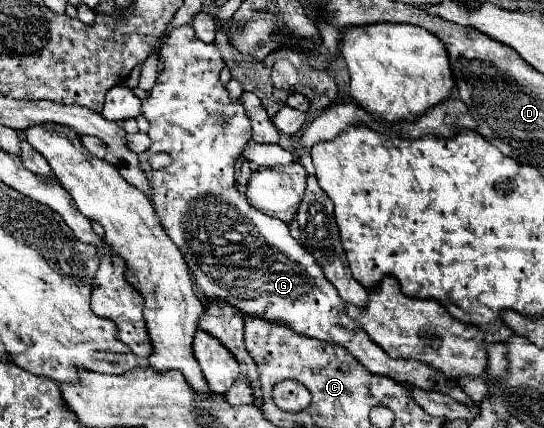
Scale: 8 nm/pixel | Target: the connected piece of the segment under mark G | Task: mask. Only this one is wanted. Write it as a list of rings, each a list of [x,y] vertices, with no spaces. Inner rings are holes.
[[[181,25],[173,29],[171,35],[167,37],[165,45],[159,51],[159,61],[163,63],[163,71],[159,73],[157,83],[151,89],[151,95],[143,99],[143,117],[151,125],[149,129],[151,147],[139,155],[139,167],[141,171],[147,173],[151,181],[153,207],[161,219],[165,233],[179,247],[191,269],[191,275],[197,285],[197,295],[209,301],[223,301],[239,309],[241,315],[265,317],[265,321],[287,325],[299,335],[341,345],[371,373],[393,377],[397,383],[417,385],[425,391],[437,389],[461,401],[463,405],[471,405],[467,393],[457,389],[457,385],[439,371],[433,371],[431,367],[419,361],[391,359],[379,345],[373,345],[373,341],[361,329],[361,325],[345,313],[345,305],[341,305],[343,301],[337,295],[337,289],[333,289],[333,285],[325,279],[313,255],[307,253],[307,249],[303,249],[301,243],[297,243],[291,237],[289,227],[281,219],[269,217],[253,209],[247,197],[237,191],[235,161],[241,157],[245,145],[251,141],[251,119],[243,103],[233,101],[225,85],[220,81],[223,55],[219,49],[215,49],[215,43],[209,45],[203,43],[195,35],[191,25]],[[153,153],[167,153],[171,157],[171,165],[161,171],[149,169],[147,159]]]

